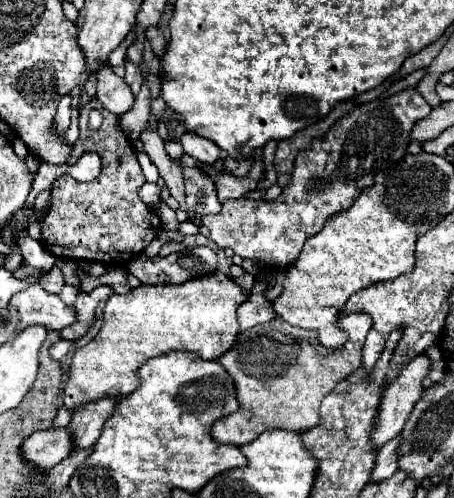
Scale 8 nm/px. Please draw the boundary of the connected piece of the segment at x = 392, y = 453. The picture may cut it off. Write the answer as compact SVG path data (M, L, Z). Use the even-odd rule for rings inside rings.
M398 434L398 438L392 438L392 442L386 442L380 452L378 452L378 460L376 460L376 468L372 472L370 482L378 482L378 480L386 480L390 478L396 470L398 470L398 446L402 442L402 436Z

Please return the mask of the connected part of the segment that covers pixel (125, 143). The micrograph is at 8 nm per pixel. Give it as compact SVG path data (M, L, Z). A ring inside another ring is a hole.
M90 100L82 112L80 112L80 138L72 144L72 160L68 160L66 164L72 166L78 162L78 158L84 152L96 152L102 158L102 172L96 180L92 182L78 182L74 180L70 174L62 174L60 178L54 180L52 184L52 198L50 198L50 208L42 218L42 238L40 242L58 258L70 258L70 260L94 260L106 266L114 266L114 264L126 264L128 260L132 260L134 256L138 256L162 230L160 218L156 214L156 210L148 204L144 204L138 196L140 186L146 182L142 168L138 164L138 158L132 150L130 140L126 138L126 134L120 128L120 116L108 112L98 100ZM90 110L100 110L102 114L102 126L98 130L90 130L88 128L88 114Z

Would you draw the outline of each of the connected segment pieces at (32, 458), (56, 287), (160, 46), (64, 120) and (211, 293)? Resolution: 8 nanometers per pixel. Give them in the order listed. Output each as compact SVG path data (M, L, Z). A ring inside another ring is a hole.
M68 426L64 428L48 428L34 432L22 446L24 458L28 464L48 470L60 460L68 458L74 452L74 442L72 442L72 432Z
M54 266L46 276L40 278L40 284L46 292L52 292L52 294L60 294L62 286L64 286L64 274L60 272L58 266Z
M154 26L154 28L148 28L148 30L146 30L146 38L150 40L150 44L152 44L152 48L154 48L156 56L158 56L158 58L162 58L162 56L164 56L164 52L166 52L166 46L168 46L166 36L164 36L164 34Z
M67 94L62 97L62 100L58 104L52 126L52 130L58 136L64 136L71 124L72 100L72 96Z
M220 270L184 284L140 284L138 288L132 288L128 296L112 294L104 308L100 332L72 358L64 404L74 410L98 398L132 394L138 386L138 368L146 360L170 350L190 350L198 352L204 360L218 360L232 348L240 334L236 310L248 296L248 292Z

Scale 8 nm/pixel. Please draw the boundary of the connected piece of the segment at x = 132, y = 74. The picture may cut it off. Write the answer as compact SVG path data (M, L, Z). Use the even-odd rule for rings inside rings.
M126 60L126 76L124 76L124 80L126 80L126 84L130 86L130 90L140 90L140 84L138 84L136 78L142 80L142 74L138 74L138 72L140 72L138 66L134 66L134 64L130 64L130 62Z

